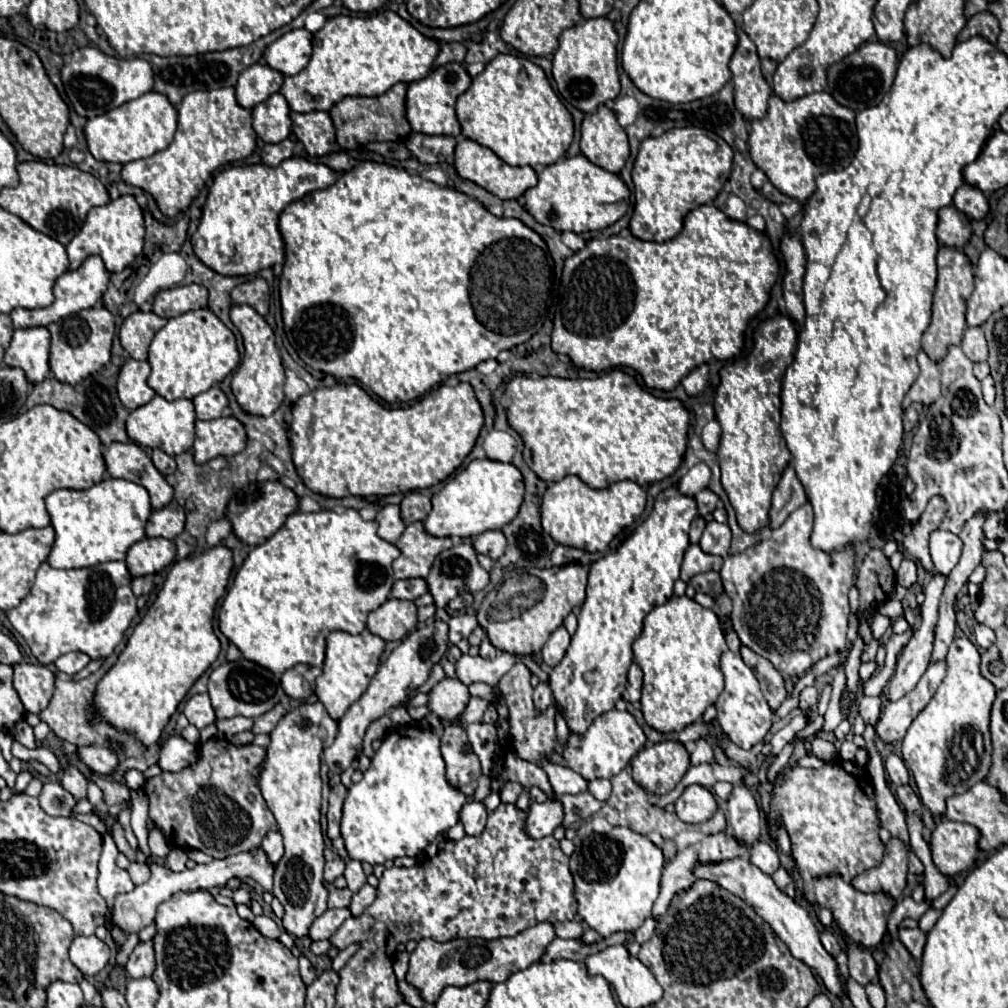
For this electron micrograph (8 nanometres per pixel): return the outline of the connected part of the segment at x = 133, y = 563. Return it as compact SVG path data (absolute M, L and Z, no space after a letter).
M145 537L143 541L135 543L127 551L127 567L133 577L143 577L143 575L153 575L169 567L175 559L175 543L163 537L149 539Z

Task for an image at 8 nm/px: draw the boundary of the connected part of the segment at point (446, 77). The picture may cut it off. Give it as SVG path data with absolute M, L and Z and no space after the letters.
M447 63L431 71L425 79L409 83L407 99L405 99L405 117L415 133L423 135L449 135L457 137L461 127L455 117L455 101L461 93L465 93L471 85L471 77L461 63Z

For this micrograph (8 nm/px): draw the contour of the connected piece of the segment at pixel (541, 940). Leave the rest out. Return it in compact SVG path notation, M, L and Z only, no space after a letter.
M537 923L535 927L527 927L515 937L503 939L453 939L445 943L437 943L433 939L421 939L417 949L411 953L407 981L415 985L427 1003L435 1003L441 991L449 985L469 985L479 979L499 983L505 981L511 973L527 969L531 963L541 961L547 945L555 939L555 927L551 923Z

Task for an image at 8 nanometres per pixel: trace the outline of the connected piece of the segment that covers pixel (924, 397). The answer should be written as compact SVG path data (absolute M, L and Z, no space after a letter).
M923 351L917 355L917 361L919 361L919 375L903 399L903 409L907 409L913 401L931 405L941 395L939 367Z

